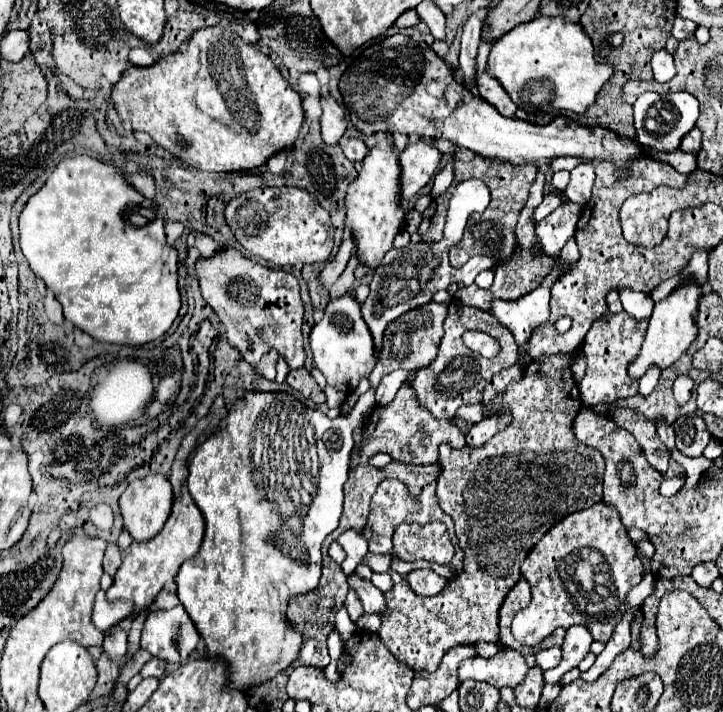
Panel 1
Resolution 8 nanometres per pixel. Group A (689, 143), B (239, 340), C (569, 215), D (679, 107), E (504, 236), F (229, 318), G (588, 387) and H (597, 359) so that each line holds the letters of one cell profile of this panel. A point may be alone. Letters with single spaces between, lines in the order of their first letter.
A
B F
C
D
E
G H

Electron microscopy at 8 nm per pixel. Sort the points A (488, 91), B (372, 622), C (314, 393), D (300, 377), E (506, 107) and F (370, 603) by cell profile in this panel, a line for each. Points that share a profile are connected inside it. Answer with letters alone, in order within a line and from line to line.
A E
B
C D
F

